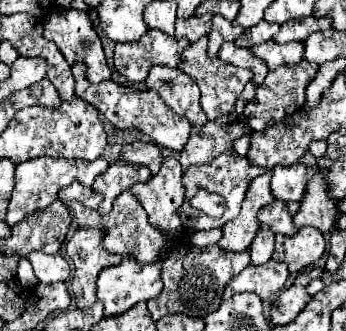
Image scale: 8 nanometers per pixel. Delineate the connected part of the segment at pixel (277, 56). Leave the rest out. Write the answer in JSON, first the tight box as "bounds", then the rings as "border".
{"bounds":[253,40,303,70],"border":[[[269,40],[259,46],[253,46],[253,54],[261,58],[269,70],[283,66],[283,64],[299,64],[303,60],[303,42],[277,44]]]}

